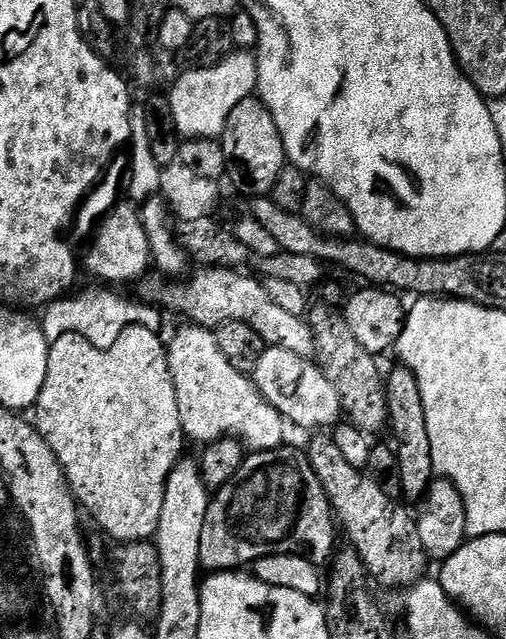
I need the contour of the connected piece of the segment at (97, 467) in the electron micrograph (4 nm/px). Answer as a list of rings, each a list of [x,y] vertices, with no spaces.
[[[131,325],[128,329],[123,331],[121,336],[119,336],[119,341],[115,343],[113,347],[107,350],[101,350],[99,347],[93,346],[92,343],[86,339],[86,337],[77,336],[74,333],[65,334],[61,339],[56,340],[49,346],[49,358],[47,359],[47,379],[43,383],[41,393],[37,396],[37,404],[35,406],[35,414],[37,413],[37,418],[35,418],[35,424],[38,431],[45,436],[46,443],[48,443],[48,445],[51,447],[51,451],[55,456],[57,456],[57,461],[61,465],[62,469],[64,469],[65,479],[69,483],[69,488],[73,490],[74,498],[76,498],[76,500],[79,502],[80,508],[84,510],[84,512],[86,509],[86,511],[89,512],[90,515],[93,516],[94,519],[97,520],[98,523],[101,524],[102,527],[114,537],[114,542],[117,543],[149,541],[150,538],[156,534],[157,524],[161,518],[161,512],[163,511],[163,497],[165,495],[165,484],[169,478],[169,472],[173,470],[173,468],[175,468],[182,460],[183,454],[181,454],[181,448],[183,448],[184,445],[187,445],[187,438],[185,432],[183,431],[183,427],[181,426],[181,420],[179,419],[179,403],[177,402],[177,392],[173,386],[173,376],[171,375],[171,371],[168,367],[167,345],[164,340],[161,342],[159,338],[161,337],[158,336],[156,332],[148,330],[145,326]]]

